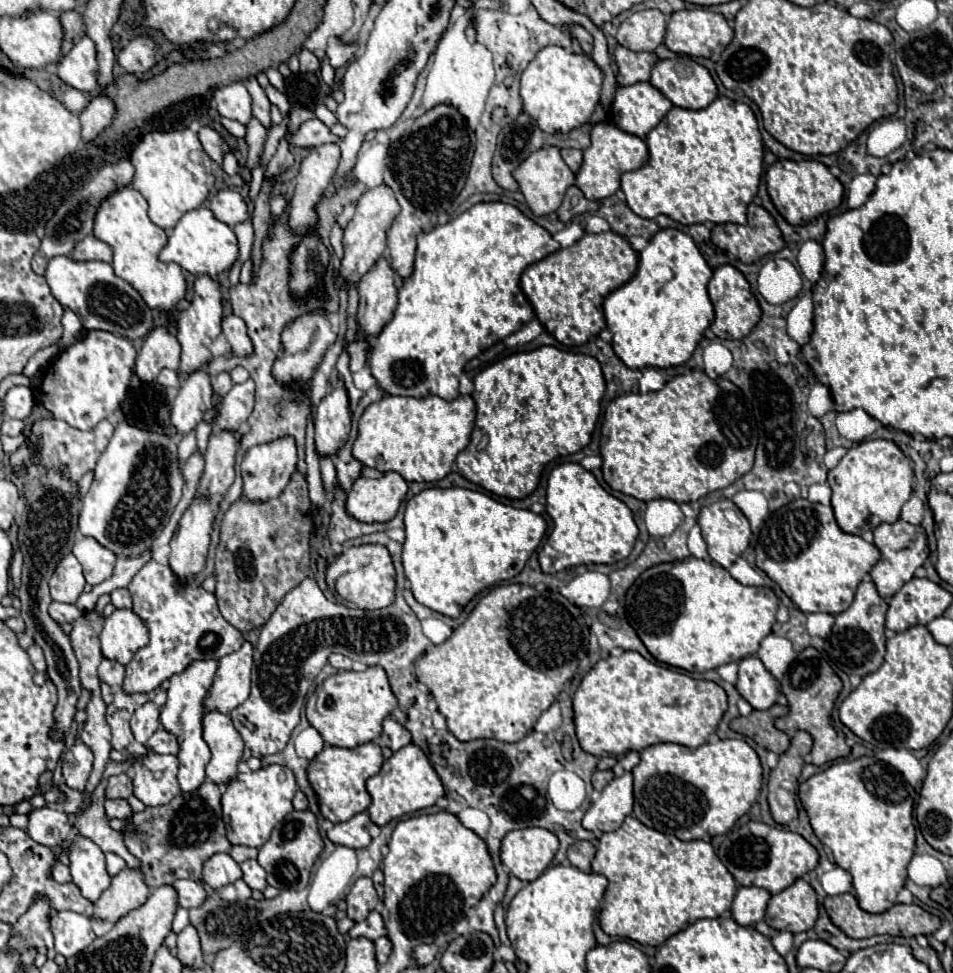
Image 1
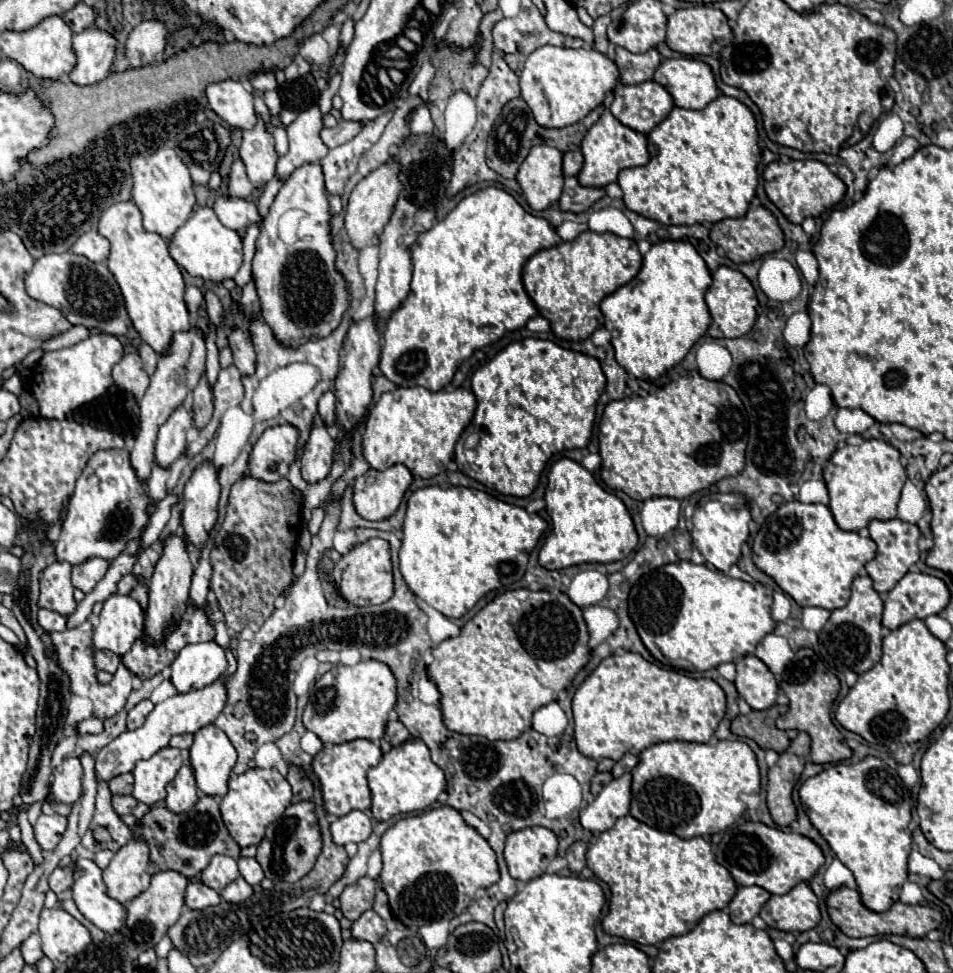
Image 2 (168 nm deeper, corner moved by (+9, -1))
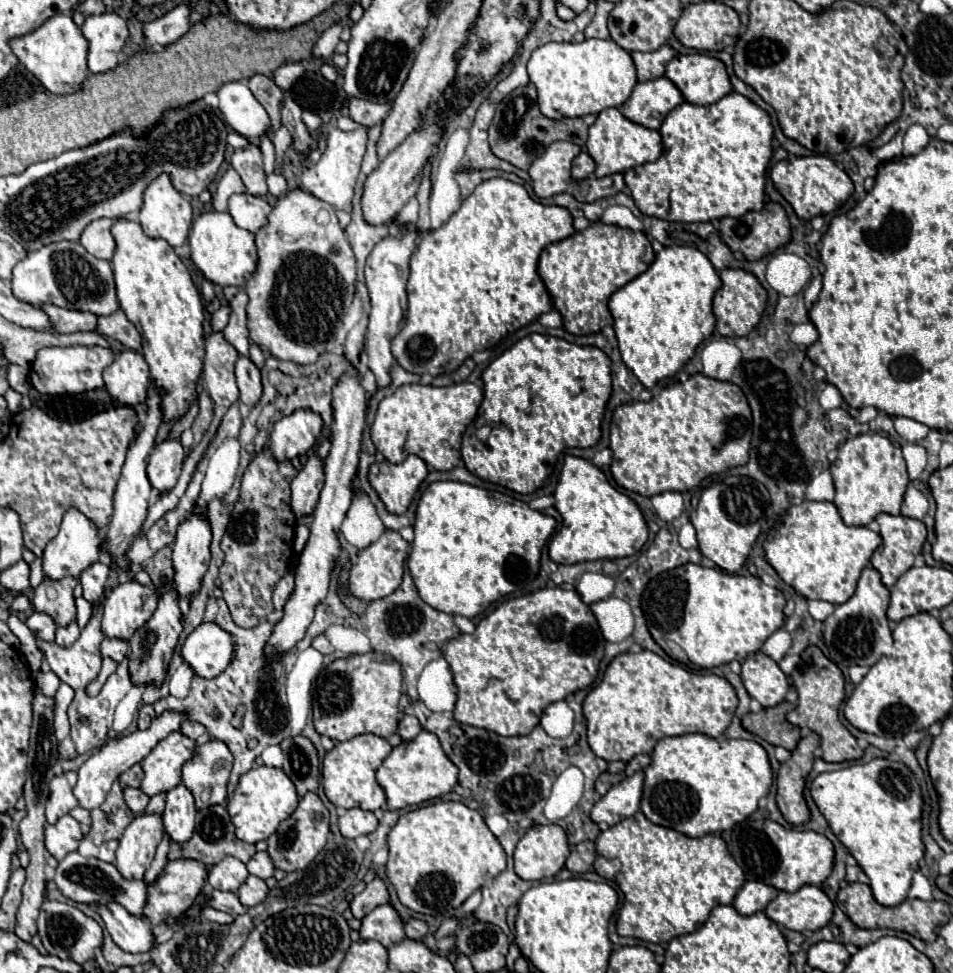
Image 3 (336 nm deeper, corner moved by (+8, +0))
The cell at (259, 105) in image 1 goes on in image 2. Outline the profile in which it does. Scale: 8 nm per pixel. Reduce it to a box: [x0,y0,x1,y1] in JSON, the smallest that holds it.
[239,114,279,186]

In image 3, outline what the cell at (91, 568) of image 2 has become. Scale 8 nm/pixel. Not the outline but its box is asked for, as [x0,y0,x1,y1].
[80,563,110,603]

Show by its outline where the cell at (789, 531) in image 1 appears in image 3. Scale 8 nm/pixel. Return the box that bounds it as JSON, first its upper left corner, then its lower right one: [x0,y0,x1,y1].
[764,501,882,605]

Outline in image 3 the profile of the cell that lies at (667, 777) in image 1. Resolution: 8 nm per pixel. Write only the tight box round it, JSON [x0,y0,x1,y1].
[644,733,774,837]

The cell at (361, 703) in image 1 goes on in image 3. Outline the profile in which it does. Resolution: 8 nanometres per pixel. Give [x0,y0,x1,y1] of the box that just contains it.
[314,651,402,741]

